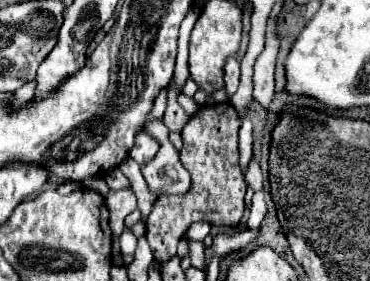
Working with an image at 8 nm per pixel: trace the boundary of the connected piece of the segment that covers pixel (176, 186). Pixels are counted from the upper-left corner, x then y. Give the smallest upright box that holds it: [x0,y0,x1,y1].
[141,118,191,196]

